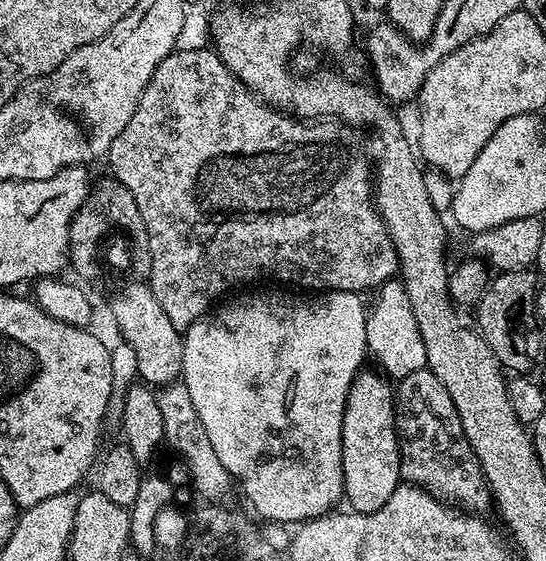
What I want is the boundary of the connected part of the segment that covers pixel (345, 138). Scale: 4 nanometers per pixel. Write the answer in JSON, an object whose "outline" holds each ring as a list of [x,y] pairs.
{"outline":[[[212,48],[176,49],[161,61],[155,68],[147,88],[143,88],[141,99],[135,108],[135,116],[131,116],[131,120],[127,120],[127,128],[123,128],[119,136],[115,136],[115,144],[111,144],[107,163],[109,162],[110,168],[113,169],[112,177],[123,183],[127,192],[131,192],[131,196],[135,196],[139,216],[147,228],[147,240],[151,252],[151,268],[147,275],[147,284],[152,288],[155,300],[163,304],[163,312],[167,312],[167,317],[171,320],[171,324],[175,324],[177,330],[184,332],[191,324],[204,318],[210,313],[214,303],[222,297],[220,294],[228,286],[237,286],[240,282],[265,284],[270,278],[273,281],[270,283],[284,284],[289,288],[304,288],[309,292],[327,290],[366,292],[365,290],[372,291],[381,287],[398,273],[397,253],[393,241],[381,213],[377,210],[377,203],[373,201],[370,163],[367,158],[365,163],[364,156],[359,151],[353,150],[353,138],[348,132],[350,133],[336,120],[302,120],[280,110],[274,110],[272,106],[262,102],[256,94],[250,92],[225,67],[223,60]]]}

